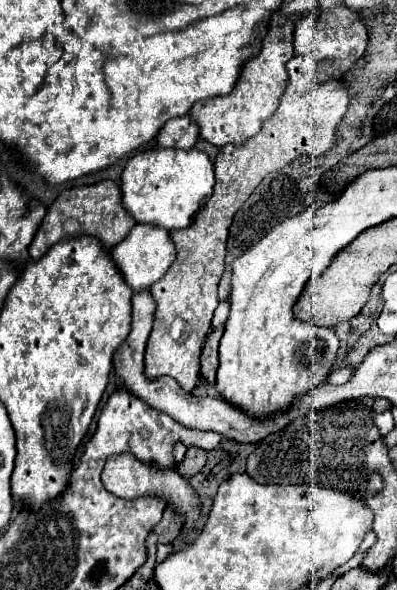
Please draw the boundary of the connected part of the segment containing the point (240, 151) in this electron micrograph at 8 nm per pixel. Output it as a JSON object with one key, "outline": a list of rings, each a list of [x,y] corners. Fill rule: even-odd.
{"outline":[[[293,57],[289,61],[287,71],[289,85],[281,95],[277,113],[267,119],[261,131],[245,145],[227,145],[219,151],[215,159],[217,183],[211,199],[195,215],[191,227],[171,233],[171,239],[177,247],[177,259],[169,267],[169,271],[151,287],[157,309],[153,317],[153,331],[147,339],[145,351],[145,377],[149,379],[169,375],[187,393],[191,393],[203,381],[199,355],[211,329],[213,307],[219,303],[217,285],[225,269],[225,243],[233,215],[241,209],[241,205],[247,201],[247,197],[263,181],[265,175],[279,171],[295,161],[299,155],[309,153],[315,141],[319,147],[319,155],[327,153],[333,147],[333,131],[337,129],[349,105],[347,85],[343,81],[319,83],[317,79],[303,75],[299,57]]]}

